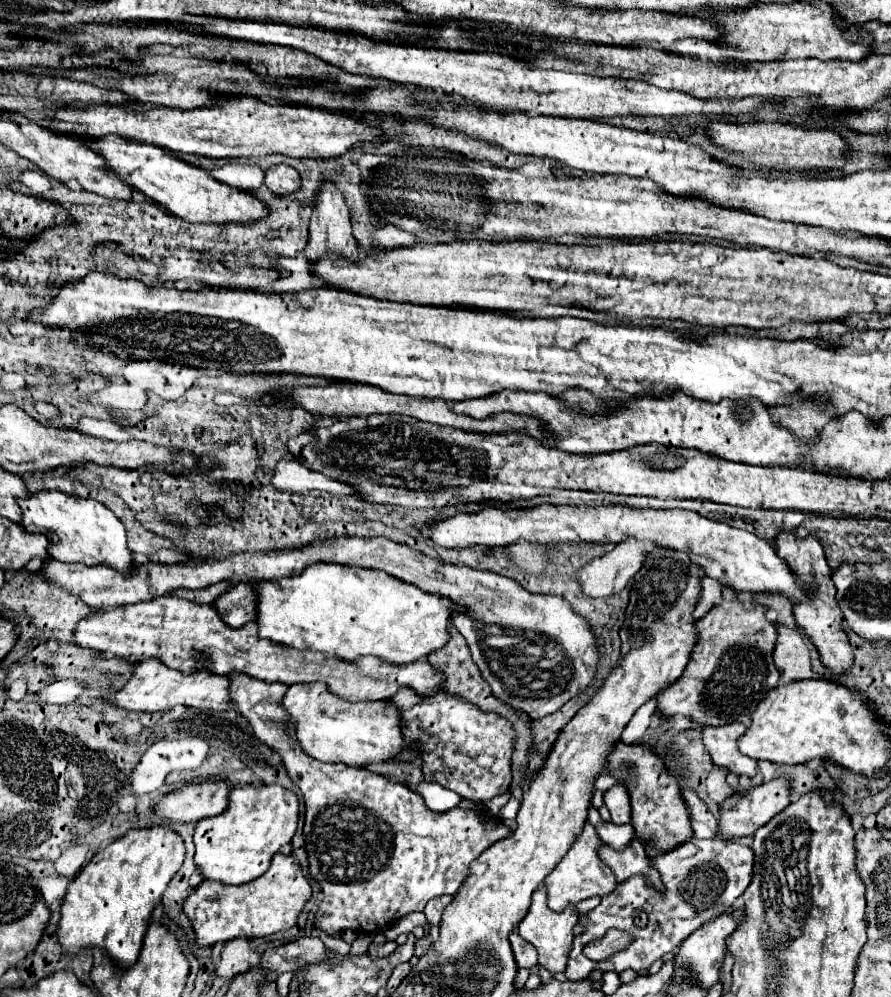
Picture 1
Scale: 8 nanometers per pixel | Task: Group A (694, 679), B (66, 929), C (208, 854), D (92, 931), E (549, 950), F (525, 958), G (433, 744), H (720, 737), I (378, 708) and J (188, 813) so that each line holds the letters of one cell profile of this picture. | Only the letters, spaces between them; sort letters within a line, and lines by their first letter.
A
B D
C
E
F
G
H
I
J

